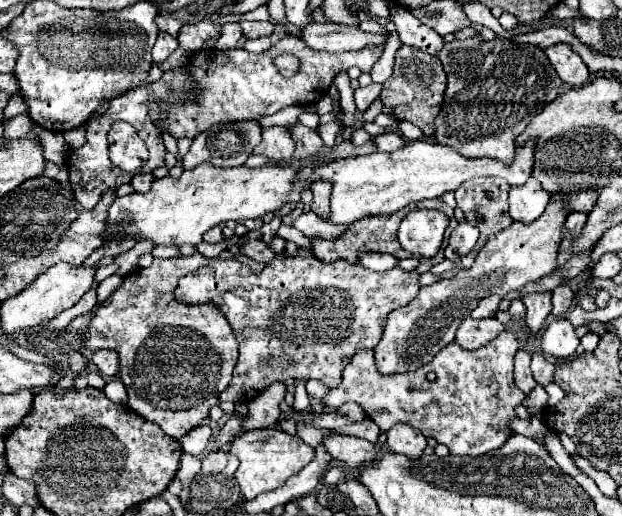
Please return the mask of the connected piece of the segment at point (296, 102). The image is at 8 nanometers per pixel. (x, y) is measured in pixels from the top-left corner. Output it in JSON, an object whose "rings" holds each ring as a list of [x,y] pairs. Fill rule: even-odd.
{"rings":[[[287,35],[276,46],[260,52],[250,54],[242,48],[234,50],[218,50],[206,48],[200,52],[194,52],[186,64],[186,70],[192,74],[194,84],[194,96],[166,96],[164,102],[170,104],[170,108],[162,114],[162,110],[156,104],[156,98],[150,100],[150,118],[160,126],[162,132],[168,132],[174,138],[196,138],[200,132],[208,130],[210,126],[218,122],[232,122],[232,120],[260,120],[264,116],[276,114],[278,110],[286,106],[308,106],[318,102],[322,96],[326,96],[334,76],[338,72],[348,70],[350,66],[358,66],[362,72],[370,72],[372,66],[380,60],[384,52],[384,46],[368,46],[358,52],[318,52],[308,48],[300,38]],[[280,54],[294,54],[300,58],[302,68],[296,78],[282,78],[274,58]]]}

